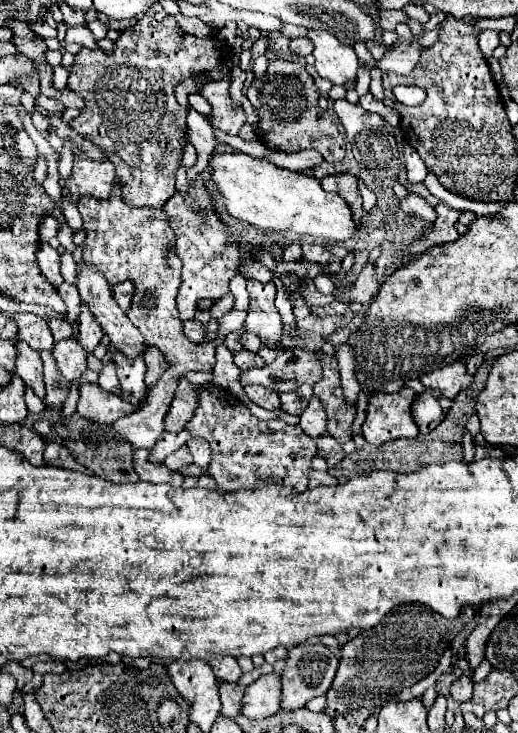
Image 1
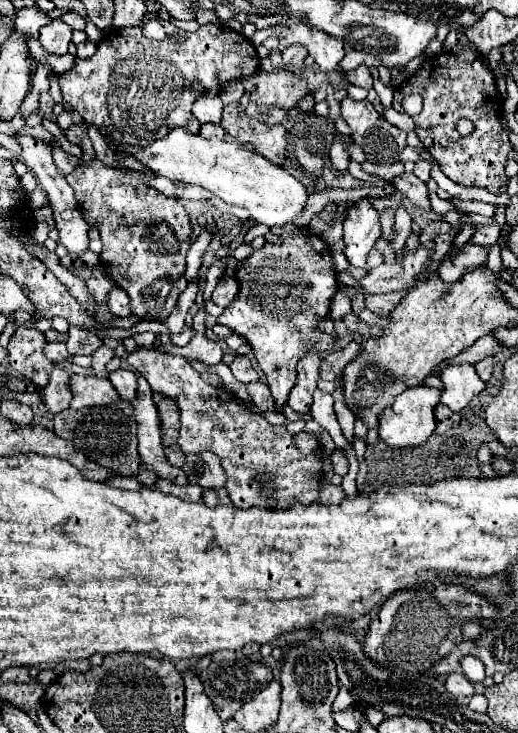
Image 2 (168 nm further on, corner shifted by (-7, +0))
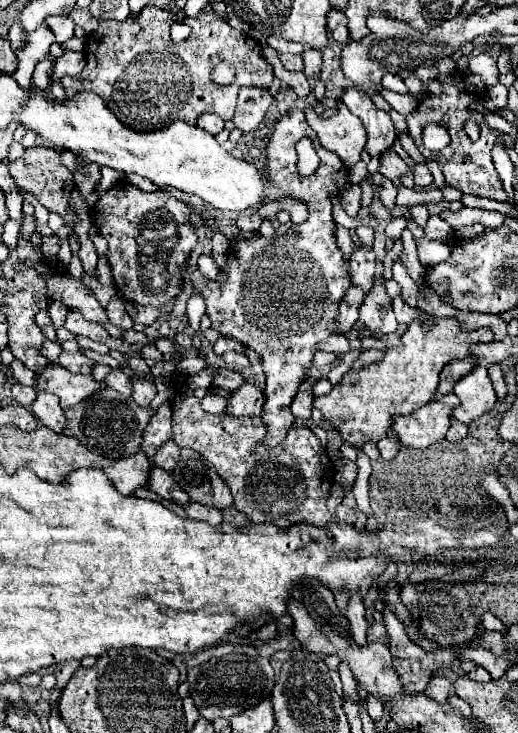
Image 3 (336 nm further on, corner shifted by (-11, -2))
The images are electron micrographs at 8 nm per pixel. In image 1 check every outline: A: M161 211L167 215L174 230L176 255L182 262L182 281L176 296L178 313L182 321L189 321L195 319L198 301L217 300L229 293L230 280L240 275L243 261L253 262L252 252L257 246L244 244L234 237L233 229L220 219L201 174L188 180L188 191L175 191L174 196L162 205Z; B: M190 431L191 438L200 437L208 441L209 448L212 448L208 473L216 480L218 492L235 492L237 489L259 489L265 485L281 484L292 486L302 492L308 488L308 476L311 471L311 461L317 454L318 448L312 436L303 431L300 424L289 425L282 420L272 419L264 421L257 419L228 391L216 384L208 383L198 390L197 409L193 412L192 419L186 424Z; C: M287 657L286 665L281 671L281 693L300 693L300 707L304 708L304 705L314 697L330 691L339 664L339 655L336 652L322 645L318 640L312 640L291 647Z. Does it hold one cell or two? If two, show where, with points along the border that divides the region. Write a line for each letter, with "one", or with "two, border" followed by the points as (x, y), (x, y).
A: one
B: one
C: one

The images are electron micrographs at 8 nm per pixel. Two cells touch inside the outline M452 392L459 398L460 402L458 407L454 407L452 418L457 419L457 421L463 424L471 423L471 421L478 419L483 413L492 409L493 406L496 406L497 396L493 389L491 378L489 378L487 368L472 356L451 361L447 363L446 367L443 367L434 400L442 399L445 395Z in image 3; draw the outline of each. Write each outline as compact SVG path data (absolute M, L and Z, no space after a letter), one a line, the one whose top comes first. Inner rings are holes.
M472 356L447 363L447 366L442 369L442 374L440 374L439 386L434 400L442 399L445 395L454 392L455 382L478 364L478 360Z
M480 363L455 382L454 395L459 398L460 403L458 407L454 407L452 418L463 424L478 419L483 413L496 406L497 402L487 368Z

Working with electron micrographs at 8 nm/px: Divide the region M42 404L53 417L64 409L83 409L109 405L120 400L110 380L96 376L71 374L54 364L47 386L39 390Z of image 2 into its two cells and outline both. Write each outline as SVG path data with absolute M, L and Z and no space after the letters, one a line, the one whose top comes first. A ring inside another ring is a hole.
M55 363L47 386L39 390L42 404L53 417L64 409L70 408L72 394L67 385L70 375L72 374L61 368L59 363Z
M72 374L67 385L72 394L71 409L109 405L120 400L110 380L96 376Z

